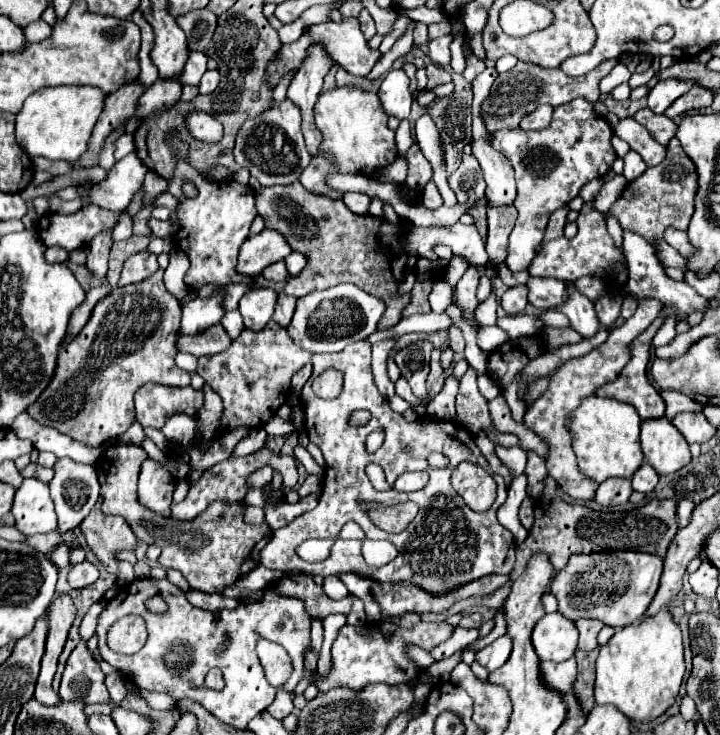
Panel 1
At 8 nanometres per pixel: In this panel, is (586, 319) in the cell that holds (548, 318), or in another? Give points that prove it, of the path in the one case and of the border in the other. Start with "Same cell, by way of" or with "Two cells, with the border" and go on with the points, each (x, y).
Two cells, with the border (556, 309), (557, 311), (562, 311), (569, 318), (570, 326)

